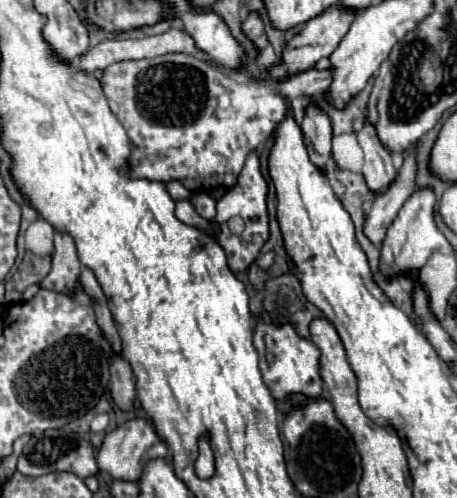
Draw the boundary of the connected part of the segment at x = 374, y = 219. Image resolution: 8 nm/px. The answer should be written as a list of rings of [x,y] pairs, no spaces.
[[[407,149],[403,155],[403,165],[397,173],[397,179],[385,191],[377,193],[373,207],[367,215],[365,235],[371,239],[371,243],[383,241],[385,231],[389,229],[391,221],[397,217],[399,209],[403,207],[403,201],[407,201],[407,197],[417,189],[415,175],[417,175],[415,151]]]

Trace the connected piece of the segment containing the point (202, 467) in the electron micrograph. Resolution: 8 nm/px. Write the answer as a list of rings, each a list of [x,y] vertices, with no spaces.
[[[209,435],[199,439],[199,457],[195,461],[195,473],[199,479],[209,479],[215,475],[215,457],[209,445]]]

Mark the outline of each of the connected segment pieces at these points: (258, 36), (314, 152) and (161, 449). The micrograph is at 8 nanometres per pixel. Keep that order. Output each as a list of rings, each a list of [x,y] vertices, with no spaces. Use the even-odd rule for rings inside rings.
[[[251,11],[245,21],[243,21],[243,31],[245,35],[257,45],[257,49],[265,49],[269,45],[267,41],[267,35],[265,35],[265,25],[263,25],[263,19],[259,17],[257,11]]]
[[[309,103],[305,107],[301,127],[305,133],[305,145],[309,149],[311,161],[325,169],[325,161],[331,155],[331,119],[317,105]]]
[[[129,419],[125,421],[121,427],[113,429],[111,433],[105,435],[105,441],[99,449],[97,455],[97,463],[99,469],[107,471],[113,479],[123,479],[123,481],[137,481],[141,477],[141,471],[145,467],[145,463],[151,457],[167,457],[169,449],[165,445],[165,441],[157,435],[155,425],[151,423],[151,419]]]

